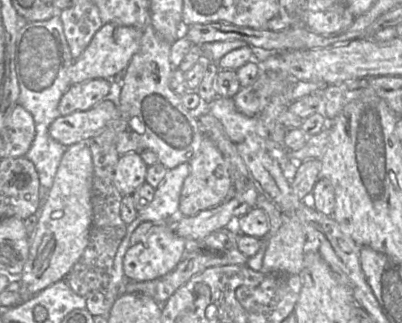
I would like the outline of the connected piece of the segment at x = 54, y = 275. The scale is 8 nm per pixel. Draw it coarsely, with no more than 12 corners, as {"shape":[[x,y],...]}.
{"shape":[[88,141],[66,148],[20,274],[27,301],[87,247]]}

